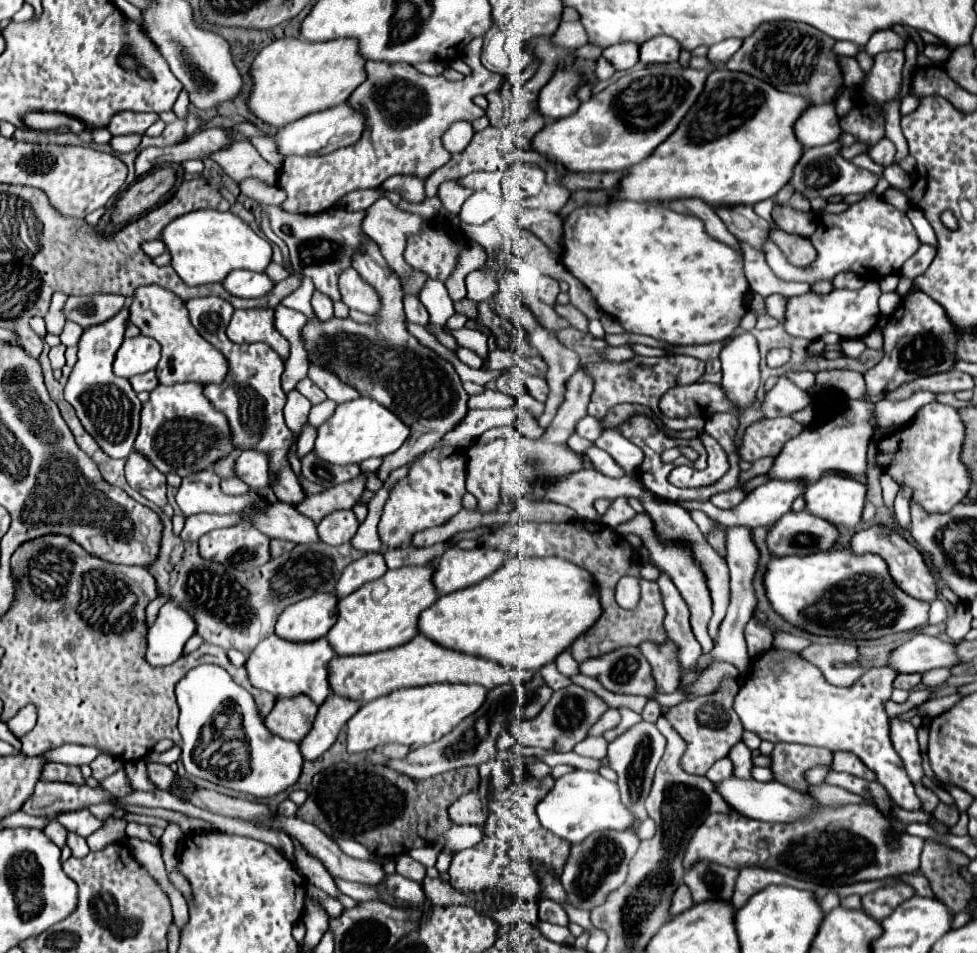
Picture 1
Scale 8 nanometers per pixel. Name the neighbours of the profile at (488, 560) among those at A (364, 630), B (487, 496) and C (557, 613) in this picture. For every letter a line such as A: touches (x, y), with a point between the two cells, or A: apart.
A: touches (431, 581)
B: apart
C: touches (475, 583)

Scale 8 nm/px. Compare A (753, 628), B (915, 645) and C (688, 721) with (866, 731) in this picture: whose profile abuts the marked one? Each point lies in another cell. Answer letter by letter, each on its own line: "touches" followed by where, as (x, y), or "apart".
A: touches (761, 654)
B: touches (891, 668)
C: touches (735, 710)

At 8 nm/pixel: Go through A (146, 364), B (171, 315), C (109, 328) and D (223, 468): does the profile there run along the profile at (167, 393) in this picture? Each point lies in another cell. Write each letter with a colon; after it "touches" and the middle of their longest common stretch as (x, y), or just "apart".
A: apart
B: touches (181, 381)
C: touches (138, 425)
D: touches (222, 457)

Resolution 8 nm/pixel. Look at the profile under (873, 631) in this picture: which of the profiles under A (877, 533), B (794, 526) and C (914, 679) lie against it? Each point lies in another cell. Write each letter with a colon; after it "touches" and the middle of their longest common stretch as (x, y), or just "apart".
A: touches (887, 572)
B: touches (802, 555)
C: apart

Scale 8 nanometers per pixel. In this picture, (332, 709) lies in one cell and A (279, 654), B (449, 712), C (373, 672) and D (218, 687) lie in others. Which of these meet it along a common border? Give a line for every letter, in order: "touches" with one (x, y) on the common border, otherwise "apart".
A: touches (325, 699)
B: touches (352, 715)
C: touches (345, 697)
D: touches (300, 753)

